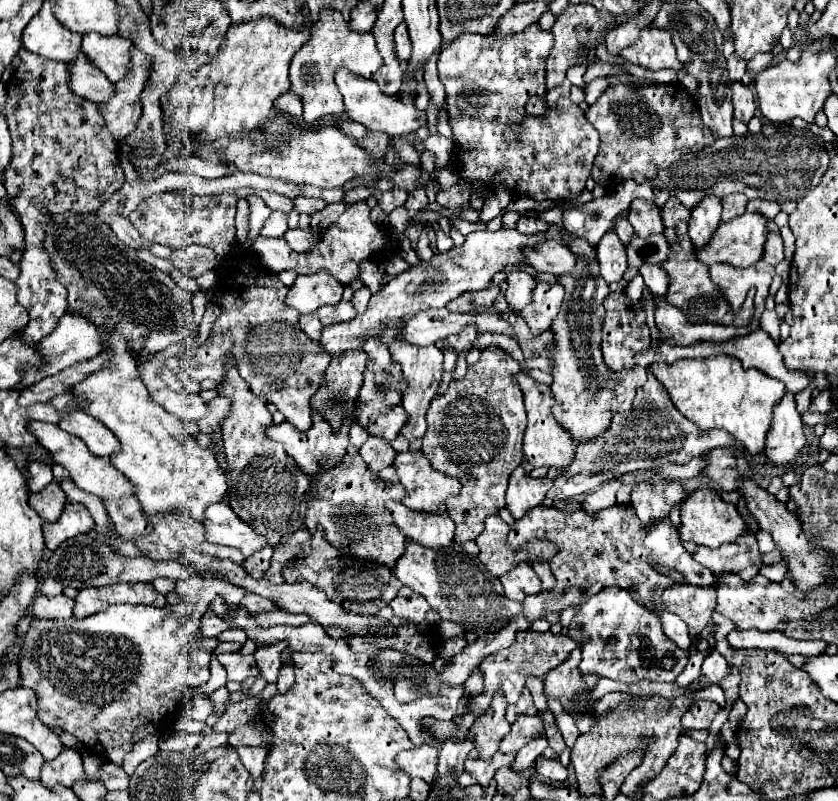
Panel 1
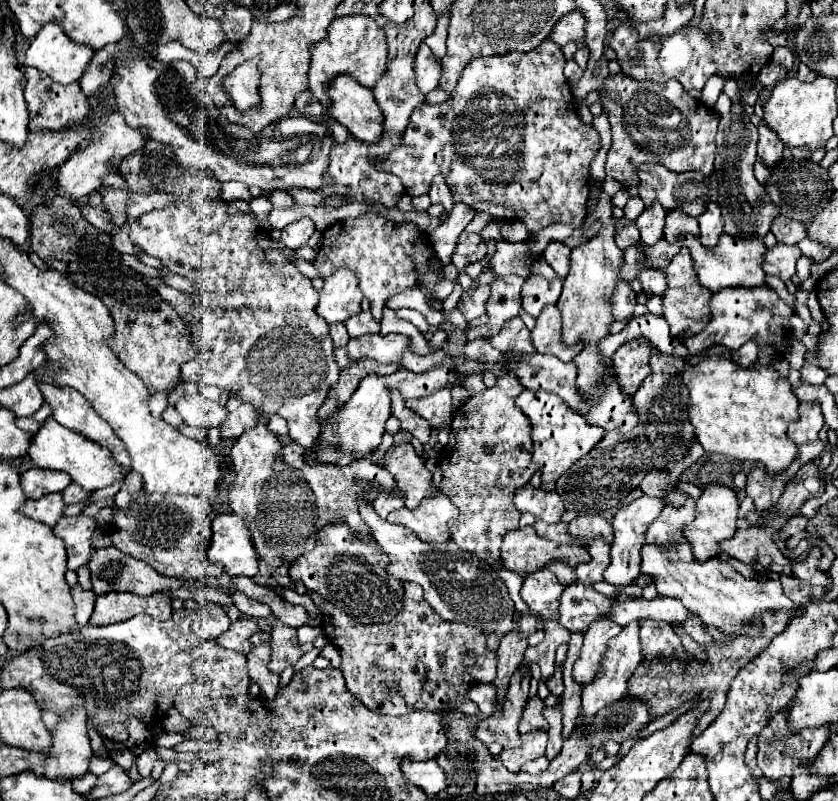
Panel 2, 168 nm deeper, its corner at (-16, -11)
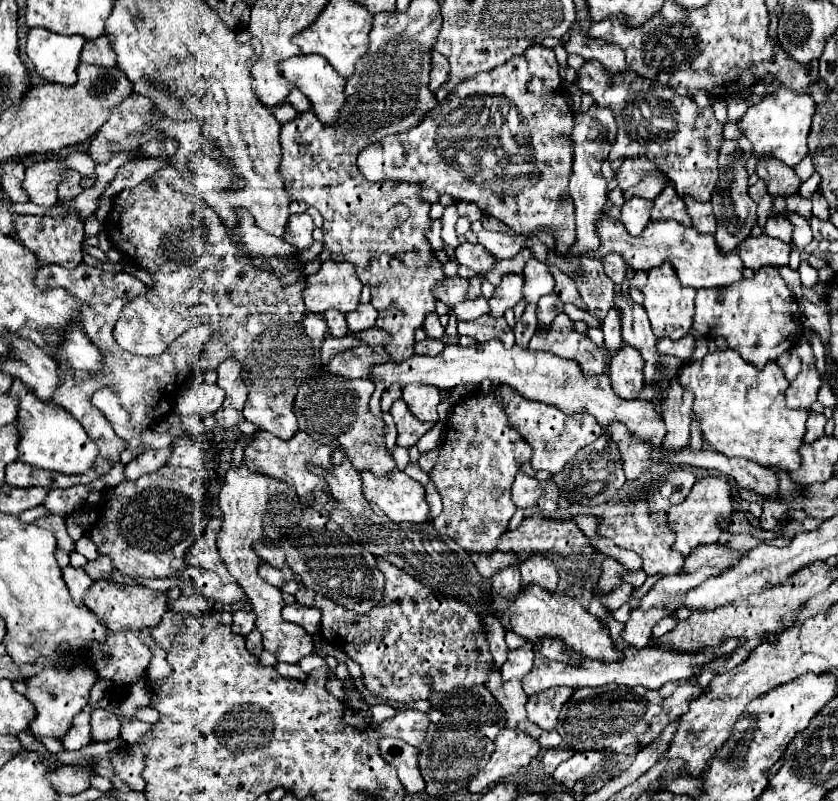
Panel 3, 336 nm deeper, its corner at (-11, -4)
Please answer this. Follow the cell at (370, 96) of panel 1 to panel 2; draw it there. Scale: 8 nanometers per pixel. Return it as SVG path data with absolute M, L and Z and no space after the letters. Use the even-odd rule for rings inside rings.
M342 74L328 84L328 98L332 100L328 116L342 124L352 138L368 144L380 142L380 108L376 106L370 88L364 88L354 78Z

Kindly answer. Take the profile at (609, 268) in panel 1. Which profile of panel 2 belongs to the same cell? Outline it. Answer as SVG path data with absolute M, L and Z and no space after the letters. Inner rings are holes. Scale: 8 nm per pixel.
M626 282L616 284L610 302L612 302L612 318L616 322L628 322L634 316L636 294L630 290L630 286Z

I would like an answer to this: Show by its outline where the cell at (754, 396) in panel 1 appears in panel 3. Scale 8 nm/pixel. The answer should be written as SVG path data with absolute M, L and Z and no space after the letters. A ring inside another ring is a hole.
M713 351L701 361L683 365L678 382L695 395L693 411L699 417L701 435L711 449L727 457L751 459L763 467L779 465L789 473L799 469L799 447L805 435L807 411L787 409L785 389L789 381L777 363L757 369L741 359L737 351Z

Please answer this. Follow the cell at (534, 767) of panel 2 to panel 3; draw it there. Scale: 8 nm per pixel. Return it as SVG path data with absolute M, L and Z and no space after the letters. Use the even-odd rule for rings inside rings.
M547 749L547 753L541 755L543 771L545 771L547 775L551 775L551 773L557 769L557 765L559 765L561 761L569 759L569 757L571 757L571 751L569 751L569 749Z

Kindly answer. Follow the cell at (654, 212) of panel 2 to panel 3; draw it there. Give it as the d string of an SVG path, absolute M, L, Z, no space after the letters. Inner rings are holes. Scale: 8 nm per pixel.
M633 197L629 201L625 201L625 205L621 207L621 223L627 227L627 231L631 235L641 235L643 229L649 223L649 215L653 209L653 201L651 199L641 199L641 197Z

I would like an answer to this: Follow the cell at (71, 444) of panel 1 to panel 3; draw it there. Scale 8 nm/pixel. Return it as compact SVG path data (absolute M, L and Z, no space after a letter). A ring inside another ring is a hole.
M17 379L11 385L11 395L17 395L21 399L19 405L19 431L21 431L21 441L19 441L19 459L35 465L39 469L49 469L49 471L59 471L65 475L81 475L89 471L95 465L95 459L99 455L99 449L95 443L89 439L89 435L83 431L83 427L73 419L67 411L59 407L51 407L49 403L41 403L35 399L35 393L27 391L23 383Z

